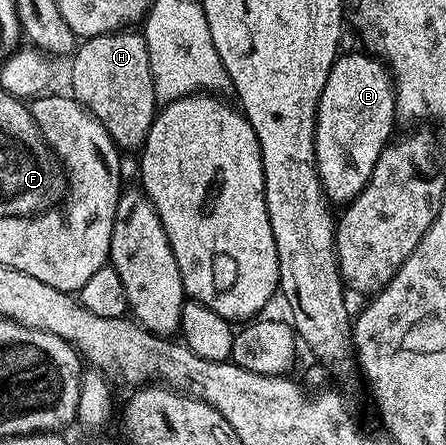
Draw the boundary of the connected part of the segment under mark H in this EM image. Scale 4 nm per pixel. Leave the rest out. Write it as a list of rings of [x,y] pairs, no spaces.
[[[120,30],[104,36],[84,39],[76,47],[69,63],[71,63],[70,95],[97,117],[101,126],[105,126],[105,130],[113,138],[116,146],[123,150],[126,148],[142,149],[143,140],[147,137],[149,126],[153,126],[157,111],[153,79],[149,70],[149,53],[146,50],[146,40],[142,31]]]

